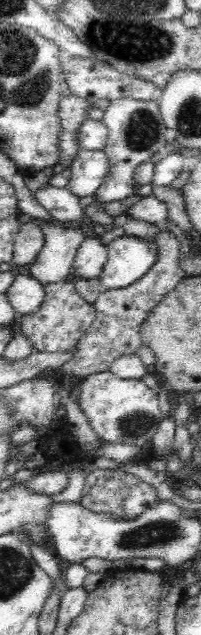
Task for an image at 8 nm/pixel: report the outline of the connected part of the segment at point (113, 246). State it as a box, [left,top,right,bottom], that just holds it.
[100,235,159,292]

